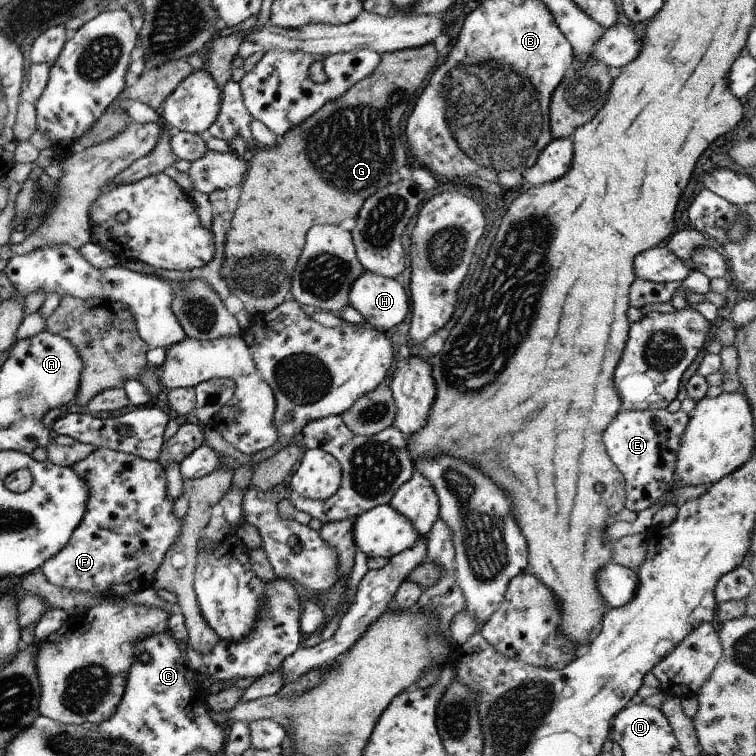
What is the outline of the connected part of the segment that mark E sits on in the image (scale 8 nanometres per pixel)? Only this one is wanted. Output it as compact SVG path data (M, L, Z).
M651 409L646 411L630 410L620 411L615 420L606 428L602 436L607 454L614 462L617 470L620 470L625 479L627 502L625 508L630 512L639 513L652 507L668 490L676 480L676 462L681 439L690 422L690 414L682 410L669 412L667 409Z

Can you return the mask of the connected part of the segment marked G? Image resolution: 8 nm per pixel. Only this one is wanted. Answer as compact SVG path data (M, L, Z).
M433 43L423 45L422 47L383 53L378 67L367 78L354 84L338 99L326 102L322 108L314 112L314 114L301 124L295 125L287 134L283 135L284 138L282 138L280 144L276 144L274 147L258 149L256 154L254 154L254 158L248 163L248 175L246 181L243 183L234 217L230 222L230 231L226 232L225 262L221 271L221 276L228 283L231 294L244 303L244 309L249 312L252 317L275 310L289 298L293 273L298 263L300 252L302 252L302 246L304 246L304 236L306 236L306 232L310 230L310 226L314 226L314 224L340 224L340 222L346 220L346 218L356 218L359 214L358 210L362 208L364 202L370 196L373 196L378 190L391 184L390 178L392 178L392 174L404 172L408 167L408 148L406 148L404 142L402 142L402 128L400 128L402 116L406 114L408 104L410 104L410 100L414 98L414 94L422 88L422 84L424 84L426 76L430 74L430 70L435 68L436 60L438 60L438 54L436 53L436 48Z

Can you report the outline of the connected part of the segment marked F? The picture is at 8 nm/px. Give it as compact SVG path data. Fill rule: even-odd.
M98 447L74 467L89 484L90 497L85 518L74 530L68 545L53 558L46 560L41 572L55 586L98 596L124 596L154 588L155 573L164 561L166 552L179 538L183 520L173 514L174 501L167 498L167 477L157 461Z

